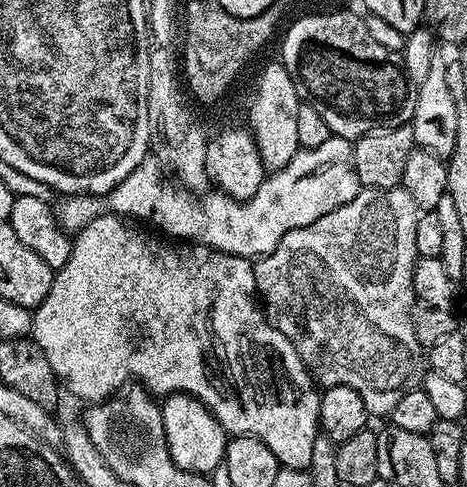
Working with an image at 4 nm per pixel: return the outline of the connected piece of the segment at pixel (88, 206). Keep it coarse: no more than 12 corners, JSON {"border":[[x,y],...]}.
{"border":[[353,143],[301,149],[234,200],[171,183],[147,158],[104,200],[63,195],[77,234],[103,215],[261,258],[352,202]]}

